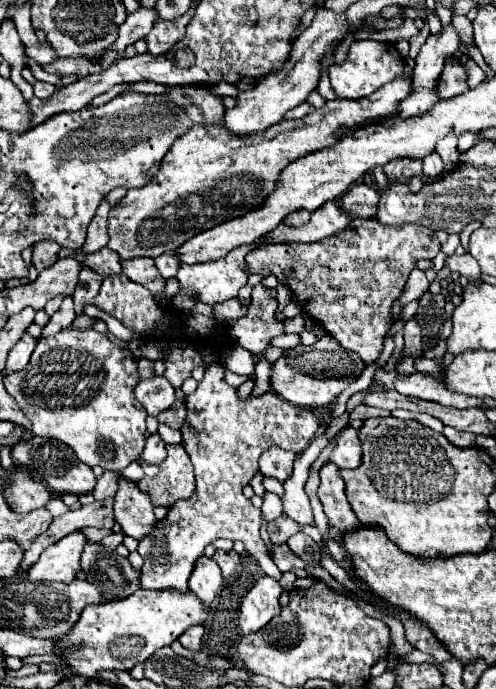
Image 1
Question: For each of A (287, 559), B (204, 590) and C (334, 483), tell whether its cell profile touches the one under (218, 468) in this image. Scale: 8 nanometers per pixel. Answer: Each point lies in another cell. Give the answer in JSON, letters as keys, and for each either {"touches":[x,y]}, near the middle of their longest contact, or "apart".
{"A":{"touches":[274,562]},"B":{"touches":[191,571]},"C":"apart"}

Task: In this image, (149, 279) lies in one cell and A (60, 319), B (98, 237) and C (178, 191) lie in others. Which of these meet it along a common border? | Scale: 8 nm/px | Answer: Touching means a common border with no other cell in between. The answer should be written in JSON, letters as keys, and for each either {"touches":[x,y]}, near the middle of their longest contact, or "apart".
{"A":"apart","B":"apart","C":{"touches":[137,257]}}

